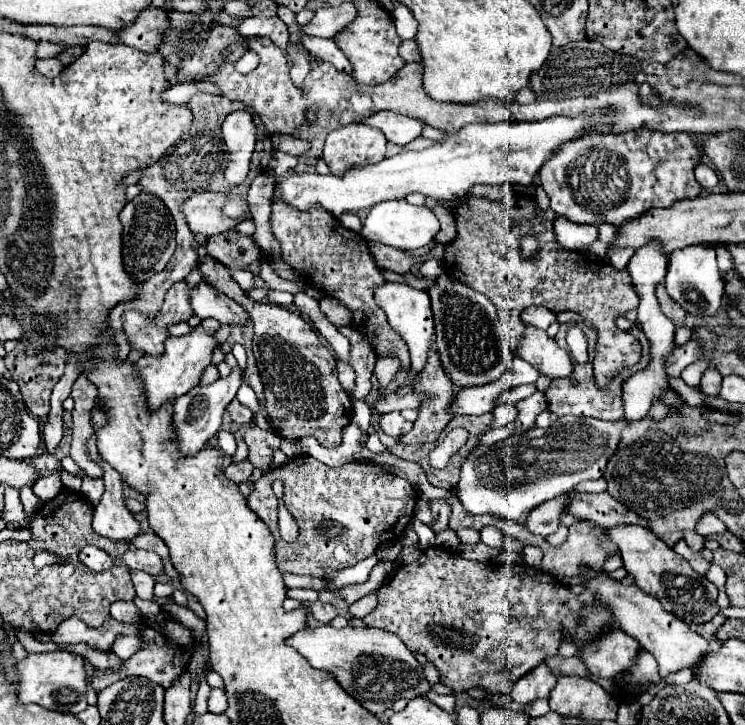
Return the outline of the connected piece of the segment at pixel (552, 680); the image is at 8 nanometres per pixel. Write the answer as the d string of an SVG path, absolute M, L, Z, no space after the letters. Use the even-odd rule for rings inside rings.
M541 663L513 685L511 697L523 705L535 699L549 699L549 693L555 687L555 683L557 683L557 677L549 671L545 663Z

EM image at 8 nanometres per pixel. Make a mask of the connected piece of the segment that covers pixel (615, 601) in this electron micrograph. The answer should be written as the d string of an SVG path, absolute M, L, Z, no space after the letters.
M601 571L601 575L579 575L579 577L587 579L589 581L587 587L595 589L597 597L609 605L609 611L613 613L617 627L621 631L633 635L641 643L641 647L657 659L661 679L671 673L677 673L681 669L689 669L689 671L697 673L703 657L711 651L707 639L703 639L701 635L691 631L687 623L677 619L673 613L665 611L655 597L645 595L639 587L625 587L625 585L621 585L621 581L611 579L605 571Z

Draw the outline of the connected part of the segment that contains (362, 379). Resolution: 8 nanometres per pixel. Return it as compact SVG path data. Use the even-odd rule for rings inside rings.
M337 327L339 333L347 335L351 341L351 351L349 351L349 365L355 371L355 383L351 387L351 393L355 399L365 399L369 395L371 389L371 375L373 375L373 367L375 367L375 351L369 343L369 339L365 339L363 333L359 333L353 327Z

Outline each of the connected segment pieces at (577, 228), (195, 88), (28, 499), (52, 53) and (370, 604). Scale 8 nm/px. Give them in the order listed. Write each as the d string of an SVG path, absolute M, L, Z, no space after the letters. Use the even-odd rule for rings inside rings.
M557 217L553 221L555 243L565 251L579 251L581 247L589 247L597 239L597 229L583 223L573 223L571 219Z
M203 81L183 82L161 93L161 97L171 103L184 104L187 103L195 93L211 93L211 95L223 95L219 87L215 87L213 83L203 83Z
M23 487L23 489L21 489L21 501L23 501L25 511L27 511L29 515L33 515L33 513L39 509L39 499L37 499L37 495L31 491L31 487Z
M41 41L39 49L37 49L37 57L45 59L45 57L57 57L61 51L65 49L65 45L57 45L51 41Z
M373 591L373 593L365 595L363 599L355 601L353 605L349 605L349 615L363 619L363 617L365 617L367 613L371 613L375 607L377 607L377 593Z

